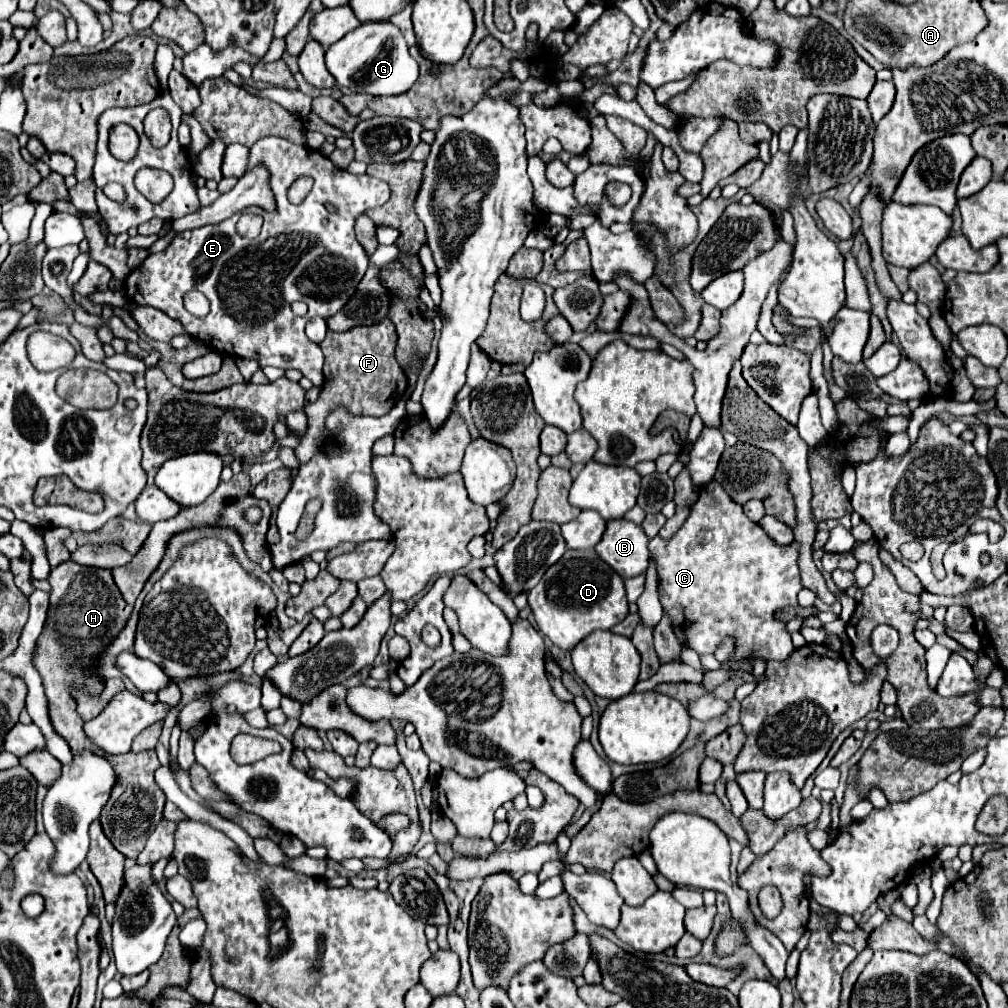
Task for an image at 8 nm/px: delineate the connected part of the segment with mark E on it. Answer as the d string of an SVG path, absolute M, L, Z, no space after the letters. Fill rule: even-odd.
M266 137L258 141L250 149L250 165L256 165L256 163L264 163L272 175L270 187L276 195L278 209L274 213L266 213L264 209L248 207L246 211L234 213L230 219L224 219L222 223L204 225L204 227L174 235L174 239L164 251L148 255L146 261L134 273L130 273L132 279L130 277L126 279L126 297L128 301L136 305L156 307L164 311L168 317L182 321L184 329L196 341L202 341L204 345L214 347L223 354L258 361L260 367L272 365L282 369L298 369L308 379L324 377L322 375L324 355L316 343L310 343L310 339L304 333L304 325L312 317L330 317L338 313L348 303L348 299L356 293L356 287L368 269L368 255L354 235L354 221L368 207L384 205L390 197L390 187L384 181L370 177L366 173L352 175L336 167L322 153L312 151L304 145L296 145L282 137ZM302 175L308 175L314 179L314 189L304 199L304 203L292 205L286 199L286 191ZM324 203L332 203L338 211L330 213L324 207ZM242 213L256 213L256 215L262 215L264 219L262 233L252 241L242 239L236 233L236 221L240 219ZM190 289L198 289L210 299L212 307L204 319L198 319L184 309L182 297ZM294 301L304 301L308 305L308 313L304 317L298 317L292 313L290 305Z

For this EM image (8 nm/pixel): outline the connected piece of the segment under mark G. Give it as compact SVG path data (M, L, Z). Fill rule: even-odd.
M390 21L362 23L328 47L326 67L334 79L352 93L366 95L402 95L418 79L418 63L410 57L402 31Z

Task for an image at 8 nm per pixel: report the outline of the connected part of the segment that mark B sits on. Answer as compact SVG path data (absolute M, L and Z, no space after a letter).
M614 519L608 521L604 537L596 545L596 553L622 579L630 579L644 573L648 567L648 537L636 523L626 519Z

